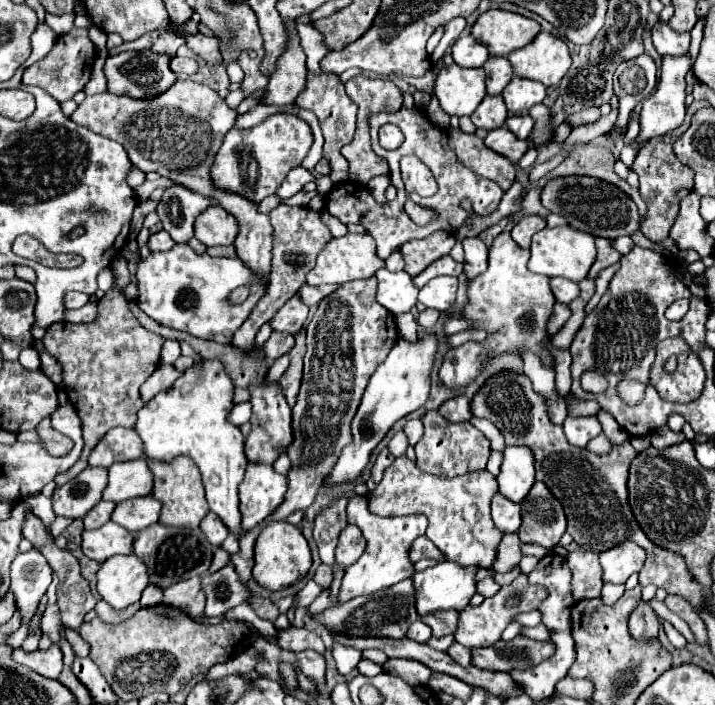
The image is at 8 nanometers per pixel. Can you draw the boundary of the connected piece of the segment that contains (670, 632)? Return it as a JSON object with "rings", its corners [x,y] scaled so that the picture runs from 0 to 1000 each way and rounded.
{"rings":[[[920,874],[920,879],[929,885],[929,894],[931,894],[931,902],[937,902],[940,905],[940,913],[945,916],[945,919],[957,919],[959,916],[959,905],[937,885],[937,882],[931,882],[926,874]]]}

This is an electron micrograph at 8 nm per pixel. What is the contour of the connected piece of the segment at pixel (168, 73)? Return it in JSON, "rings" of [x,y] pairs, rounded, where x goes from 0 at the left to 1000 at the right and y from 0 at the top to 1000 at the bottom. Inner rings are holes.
{"rings":[[[213,68],[196,71],[196,74],[171,74],[162,79],[154,79],[148,85],[148,111],[151,111],[151,130],[154,133],[171,133],[193,142],[210,142],[221,133],[232,130],[243,116],[246,105],[238,99],[241,79],[215,74]]]}

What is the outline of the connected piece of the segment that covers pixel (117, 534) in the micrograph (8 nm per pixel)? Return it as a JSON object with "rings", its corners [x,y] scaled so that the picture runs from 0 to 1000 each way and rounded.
{"rings":[[[151,740],[134,752],[117,752],[115,783],[126,794],[134,794],[143,800],[154,789],[182,786],[185,783],[185,766],[187,766],[187,760],[176,749],[171,749],[159,740]]]}

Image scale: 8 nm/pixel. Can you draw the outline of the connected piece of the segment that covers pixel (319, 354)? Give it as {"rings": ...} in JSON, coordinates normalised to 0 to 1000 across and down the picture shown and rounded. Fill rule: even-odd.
{"rings":[[[523,391],[478,403],[467,417],[456,420],[445,431],[445,440],[431,460],[431,499],[425,505],[425,536],[417,570],[408,579],[411,633],[406,633],[403,638],[403,647],[408,652],[408,667],[403,670],[403,701],[400,712],[394,712],[394,718],[383,726],[383,735],[375,738],[400,738],[411,723],[428,723],[439,712],[439,704],[450,689],[450,678],[464,667],[478,633],[490,627],[490,599],[501,582],[515,536],[523,530],[529,516],[557,485],[557,465],[548,445],[526,428],[526,406],[529,400]]]}

